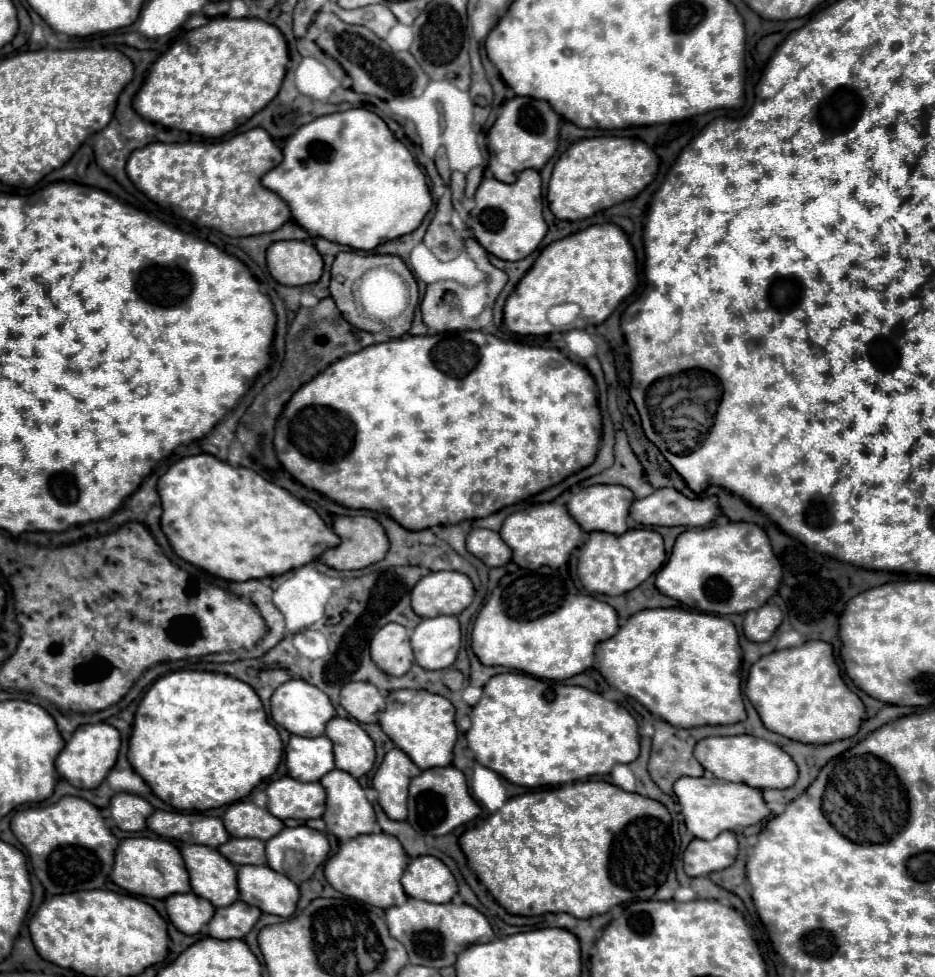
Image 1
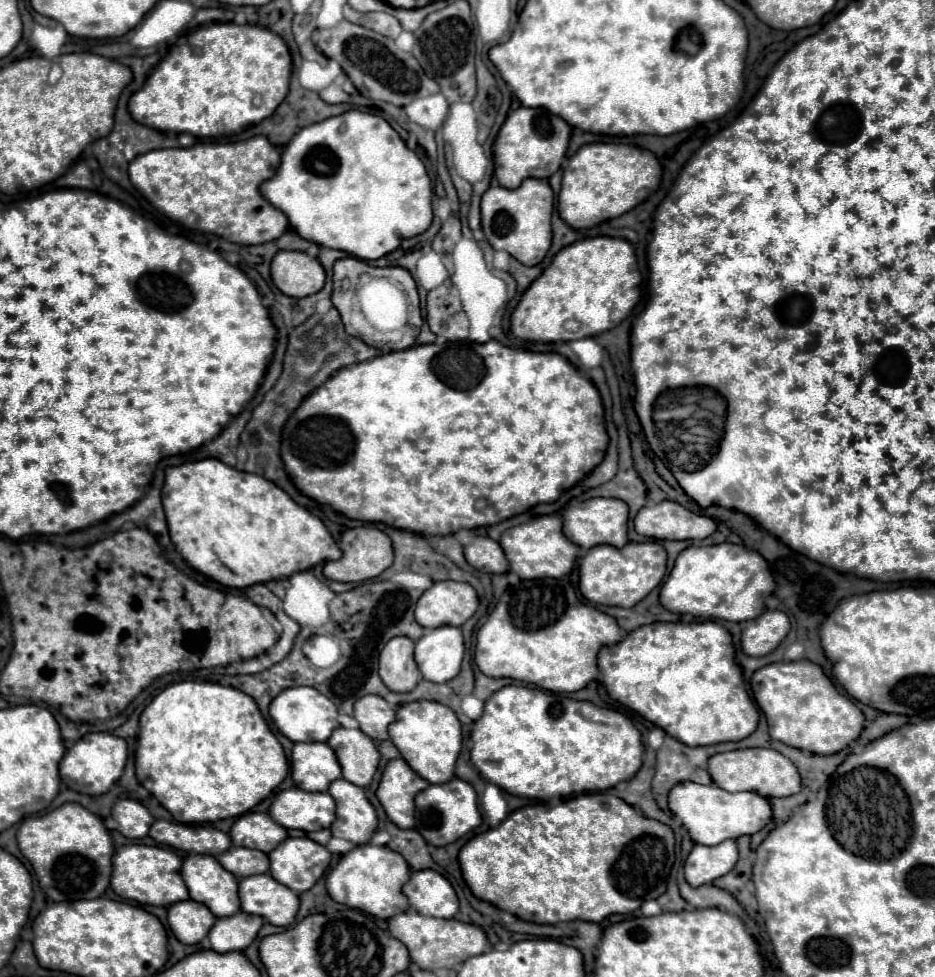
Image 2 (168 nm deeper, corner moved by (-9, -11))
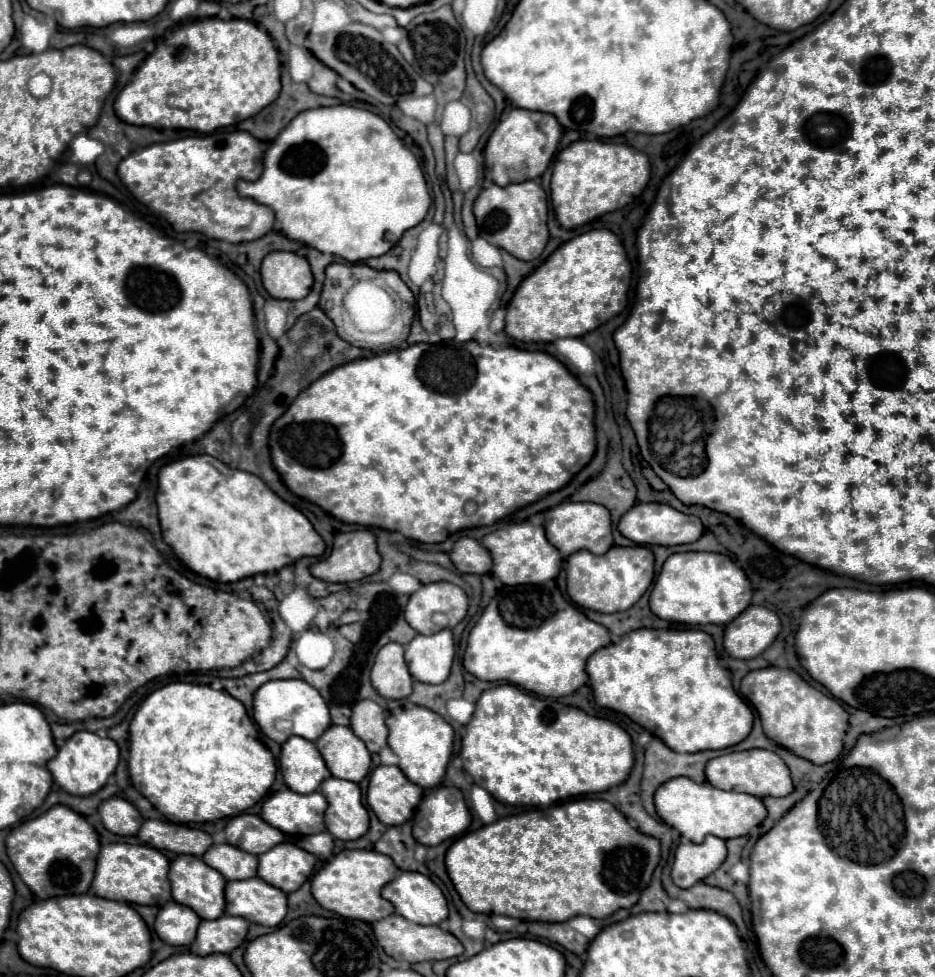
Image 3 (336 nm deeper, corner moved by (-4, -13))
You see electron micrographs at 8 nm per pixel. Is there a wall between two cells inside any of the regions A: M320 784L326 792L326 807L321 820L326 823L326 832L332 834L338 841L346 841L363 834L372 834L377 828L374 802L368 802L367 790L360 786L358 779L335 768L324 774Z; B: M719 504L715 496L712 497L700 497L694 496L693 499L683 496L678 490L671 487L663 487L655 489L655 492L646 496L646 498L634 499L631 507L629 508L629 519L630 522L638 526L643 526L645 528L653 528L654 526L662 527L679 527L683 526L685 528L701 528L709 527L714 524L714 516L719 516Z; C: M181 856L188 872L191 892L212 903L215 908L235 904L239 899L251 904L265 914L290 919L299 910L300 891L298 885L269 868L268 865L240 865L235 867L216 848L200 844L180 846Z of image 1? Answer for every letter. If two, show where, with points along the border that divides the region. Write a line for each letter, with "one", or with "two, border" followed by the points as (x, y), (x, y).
A: one
B: one
C: two, border (236, 867), (237, 883), (239, 898)

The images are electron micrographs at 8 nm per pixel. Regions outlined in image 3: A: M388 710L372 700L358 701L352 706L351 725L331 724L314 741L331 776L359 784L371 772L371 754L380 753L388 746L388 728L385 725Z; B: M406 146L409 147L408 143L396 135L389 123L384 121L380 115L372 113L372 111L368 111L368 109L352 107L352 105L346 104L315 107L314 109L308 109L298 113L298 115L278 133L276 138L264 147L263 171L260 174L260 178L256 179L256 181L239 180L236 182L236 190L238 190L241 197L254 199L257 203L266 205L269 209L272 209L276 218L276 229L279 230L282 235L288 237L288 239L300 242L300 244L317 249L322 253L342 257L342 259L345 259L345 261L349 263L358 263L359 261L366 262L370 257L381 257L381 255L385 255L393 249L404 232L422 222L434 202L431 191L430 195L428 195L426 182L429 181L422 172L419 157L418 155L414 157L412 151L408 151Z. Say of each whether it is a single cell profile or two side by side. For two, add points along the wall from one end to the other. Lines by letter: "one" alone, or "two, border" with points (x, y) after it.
A: two, border (350, 726), (351, 731), (363, 743), (370, 754)
B: one

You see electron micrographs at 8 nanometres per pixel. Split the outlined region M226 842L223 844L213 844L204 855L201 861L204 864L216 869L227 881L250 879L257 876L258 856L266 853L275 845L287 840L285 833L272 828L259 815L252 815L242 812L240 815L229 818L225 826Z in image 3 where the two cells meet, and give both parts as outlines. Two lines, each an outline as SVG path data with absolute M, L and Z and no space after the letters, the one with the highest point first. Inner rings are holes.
M242 812L229 818L225 826L226 842L253 856L266 853L287 840L285 833L272 828L259 815Z
M229 843L213 844L201 857L204 864L216 869L227 881L257 876L258 856L237 849Z

